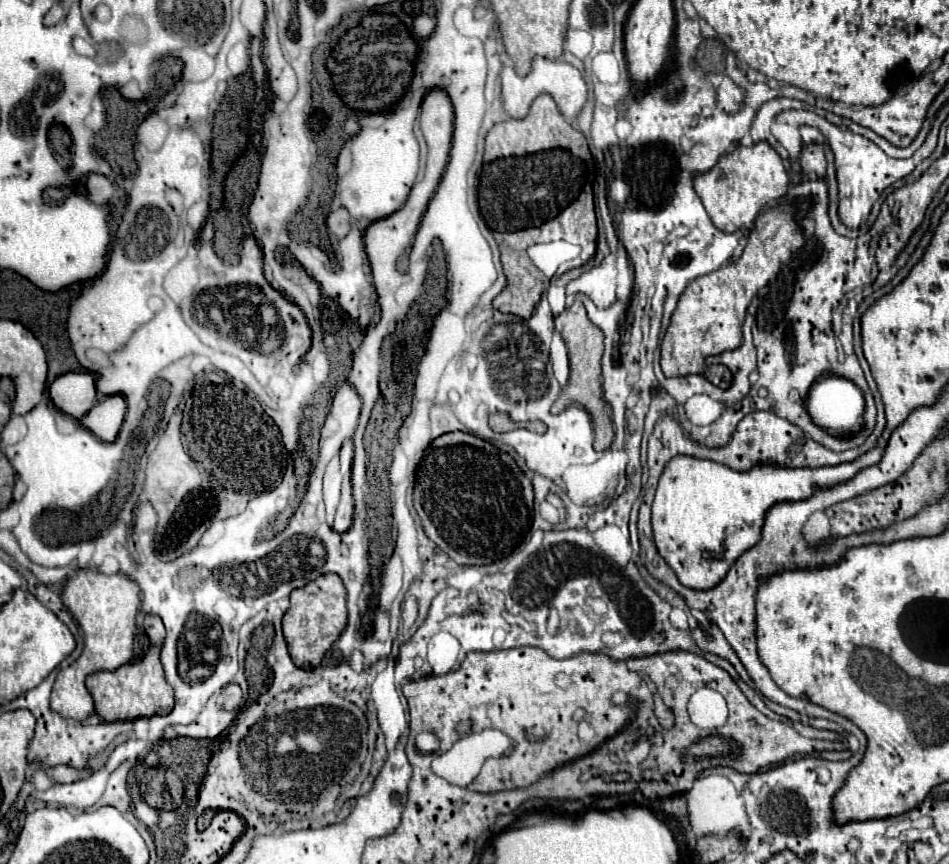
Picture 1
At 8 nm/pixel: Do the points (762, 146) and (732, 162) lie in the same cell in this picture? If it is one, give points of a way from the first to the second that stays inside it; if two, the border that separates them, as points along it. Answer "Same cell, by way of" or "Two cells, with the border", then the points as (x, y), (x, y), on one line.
Same cell, by way of (743, 169)

